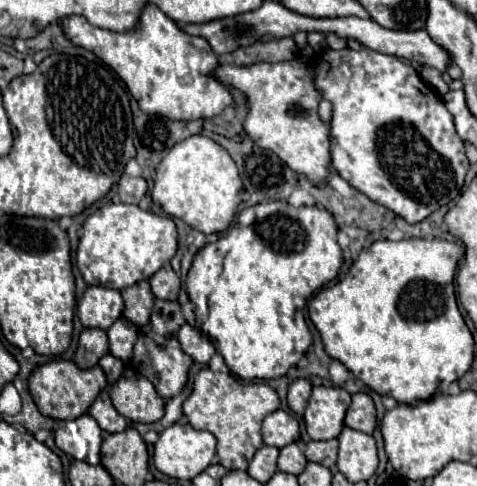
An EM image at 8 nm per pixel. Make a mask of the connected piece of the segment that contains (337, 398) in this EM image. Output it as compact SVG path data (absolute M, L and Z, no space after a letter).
M314 388L304 412L304 424L310 440L336 438L344 428L348 404L350 394L342 388Z

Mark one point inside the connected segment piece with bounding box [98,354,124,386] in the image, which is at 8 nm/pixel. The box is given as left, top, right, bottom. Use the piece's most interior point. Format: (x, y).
(112, 367)

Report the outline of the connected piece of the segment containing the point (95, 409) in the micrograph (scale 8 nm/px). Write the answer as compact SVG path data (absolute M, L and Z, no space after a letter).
M106 390L94 400L94 404L90 406L88 414L94 416L98 426L102 430L106 430L106 432L122 432L122 430L128 428L128 422L116 412L116 408L112 406L110 396L108 396Z

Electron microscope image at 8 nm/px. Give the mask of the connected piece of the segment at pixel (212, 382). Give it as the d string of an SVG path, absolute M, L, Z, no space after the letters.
M204 368L194 378L194 388L182 410L194 430L208 430L216 436L216 456L226 470L246 470L254 452L262 446L262 420L280 406L278 394L268 384L242 384L232 374Z

